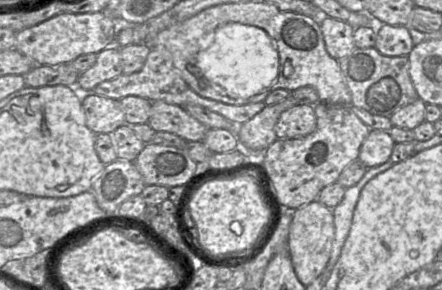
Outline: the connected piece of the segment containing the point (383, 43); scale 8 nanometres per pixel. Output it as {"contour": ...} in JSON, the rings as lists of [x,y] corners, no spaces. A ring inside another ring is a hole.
{"contour":[[[376,24],[375,48],[385,56],[408,56],[414,47],[407,26]]]}

